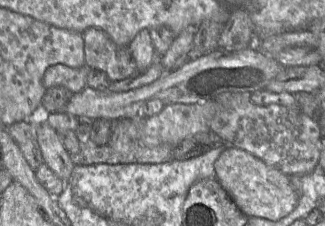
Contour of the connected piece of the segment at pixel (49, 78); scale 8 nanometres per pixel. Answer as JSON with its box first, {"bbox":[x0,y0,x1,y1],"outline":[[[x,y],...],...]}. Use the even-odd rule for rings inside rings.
{"bbox":[43,64,90,94],"outline":[[[64,64],[50,66],[43,75],[43,86],[48,89],[53,86],[62,86],[75,94],[87,87],[87,74],[90,67],[71,68]]]}

